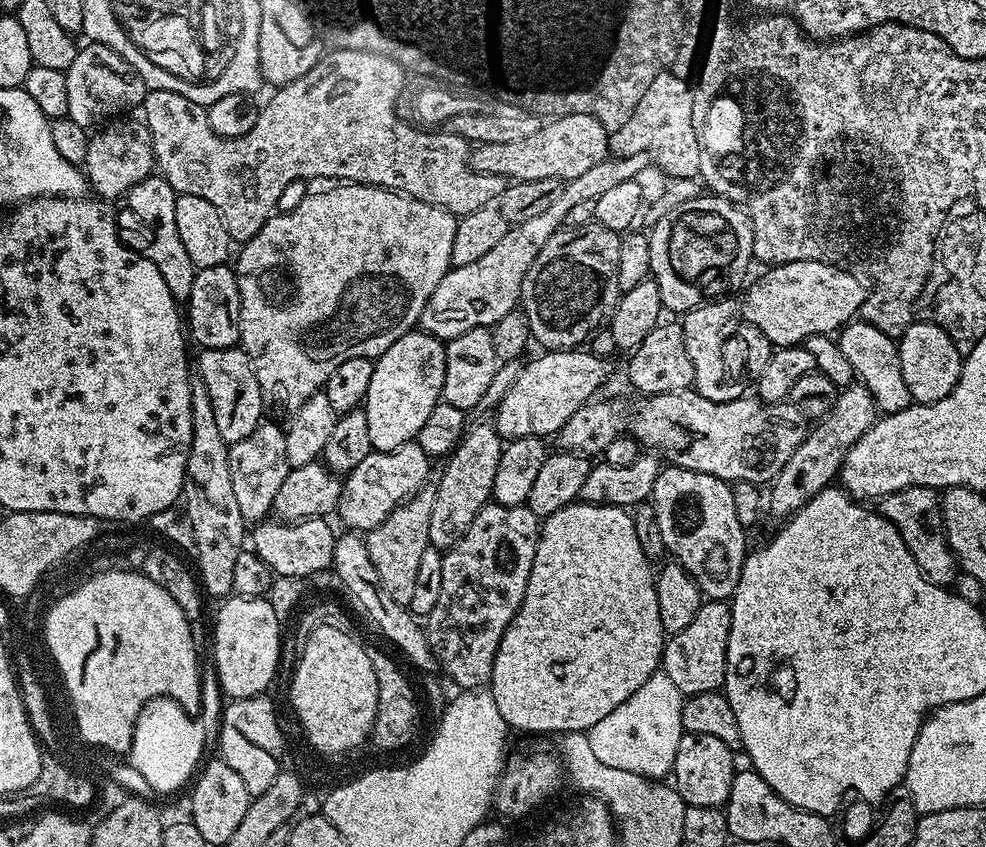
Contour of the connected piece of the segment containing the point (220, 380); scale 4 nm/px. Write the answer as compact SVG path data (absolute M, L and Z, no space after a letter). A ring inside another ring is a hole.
M243 347L206 348L199 353L199 379L203 380L210 394L210 406L214 406L214 418L218 421L218 430L229 446L246 438L261 422L260 416L266 405L266 394L260 389L258 378L252 369L252 359L244 352Z

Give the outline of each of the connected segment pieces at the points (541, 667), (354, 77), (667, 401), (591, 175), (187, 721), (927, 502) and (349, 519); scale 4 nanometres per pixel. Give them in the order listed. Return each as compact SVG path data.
M573 502L547 517L540 525L540 540L536 543L534 566L530 570L530 578L526 586L526 594L520 603L520 609L510 622L506 634L502 634L502 642L498 646L498 654L494 658L490 691L498 706L498 714L508 723L509 729L520 732L587 732L598 722L606 718L618 706L628 703L630 694L638 690L661 667L666 643L666 633L662 626L662 618L658 618L658 590L654 575L654 564L646 558L638 534L634 531L633 513L615 508L609 504L585 504Z
M337 48L321 55L320 60L302 78L298 78L289 84L281 84L275 89L272 101L268 105L261 107L257 114L257 121L254 128L248 134L236 138L220 137L210 128L207 121L207 108L198 106L198 102L190 102L190 98L182 98L182 94L170 94L170 90L154 90L148 92L144 97L142 105L142 120L148 126L150 138L153 142L153 154L155 156L155 167L159 175L163 176L166 182L170 182L172 189L178 194L187 194L206 198L218 214L222 214L222 222L226 226L229 238L233 242L243 242L254 238L258 230L268 221L269 216L277 211L280 199L284 196L284 191L291 186L295 180L320 180L325 176L328 182L351 182L354 184L373 184L375 188L391 188L394 192L403 192L405 196L413 196L415 200L421 200L427 204L433 204L439 208L445 208L453 216L459 218L478 210L482 206L496 202L504 192L506 181L498 174L482 174L473 170L470 163L470 145L467 140L451 136L449 132L443 130L425 130L423 127L414 127L407 120L400 120L395 110L396 99L400 94L401 88L406 84L406 73L390 58L382 54L373 52L363 52L362 50L350 50L349 48Z
M692 388L674 394L650 396L641 399L640 413L636 417L634 415L631 417L630 436L645 449L658 450L659 455L669 465L714 475L727 482L745 480L748 483L764 486L775 480L782 466L790 462L790 454L798 450L798 446L808 435L810 424L791 402L766 404L759 398L748 399L710 402L710 398L702 398L702 394L698 394Z
M648 152L612 156L578 174L578 178L567 181L555 203L551 203L542 214L521 224L511 225L502 242L498 242L498 246L494 246L494 250L489 250L483 258L478 258L478 262L470 262L470 266L461 268L449 268L442 282L438 282L434 294L430 294L430 302L426 302L420 315L419 327L445 342L466 334L466 330L491 329L493 324L519 305L522 282L526 278L526 270L530 270L530 262L538 258L542 246L550 242L552 235L565 227L565 220L572 207L578 202L597 200L615 185L641 177L640 174L651 164Z
M164 697L152 699L139 712L128 761L143 774L153 793L174 792L193 779L206 744L206 728L198 719L182 710L180 704Z
M926 486L903 488L883 497L882 515L891 520L898 534L902 534L902 542L906 542L910 554L914 554L914 562L918 562L918 570L922 570L924 577L940 588L948 588L956 583L958 565L944 533L940 497L941 493L937 489Z
M416 442L404 444L393 452L372 451L354 470L343 477L340 501L336 512L348 530L367 534L387 518L399 504L415 496L424 487L428 476L430 458Z

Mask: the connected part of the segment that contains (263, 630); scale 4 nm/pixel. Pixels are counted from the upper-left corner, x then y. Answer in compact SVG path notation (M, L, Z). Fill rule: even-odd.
M233 594L221 604L216 612L216 676L221 690L232 700L267 693L280 664L282 621L264 596Z

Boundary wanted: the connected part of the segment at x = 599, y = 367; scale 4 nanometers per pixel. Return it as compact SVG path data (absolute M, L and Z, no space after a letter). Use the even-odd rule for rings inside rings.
M548 350L537 360L532 360L516 376L516 381L500 396L500 404L494 410L494 427L501 441L517 440L527 436L548 438L548 435L559 433L570 416L582 405L597 395L596 391L608 380L607 359L598 357L590 350Z

